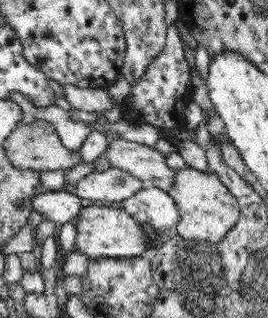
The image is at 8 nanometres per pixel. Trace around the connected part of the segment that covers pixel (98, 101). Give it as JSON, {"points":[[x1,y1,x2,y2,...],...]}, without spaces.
{"points":[[64,86,64,93,73,109,89,113,105,115,112,110,115,103,105,88,81,89,75,86]]}

